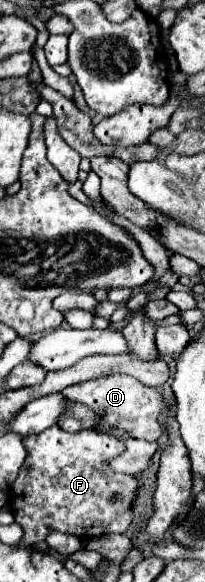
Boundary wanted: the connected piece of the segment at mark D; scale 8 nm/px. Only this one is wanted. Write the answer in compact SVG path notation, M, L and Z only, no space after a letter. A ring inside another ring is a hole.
M108 375L102 379L94 379L90 383L80 383L78 387L68 387L62 391L70 401L84 403L94 409L110 427L118 427L128 431L136 439L158 441L162 437L162 425L158 421L164 411L164 395L160 389L152 389L142 385L138 379L130 375Z

